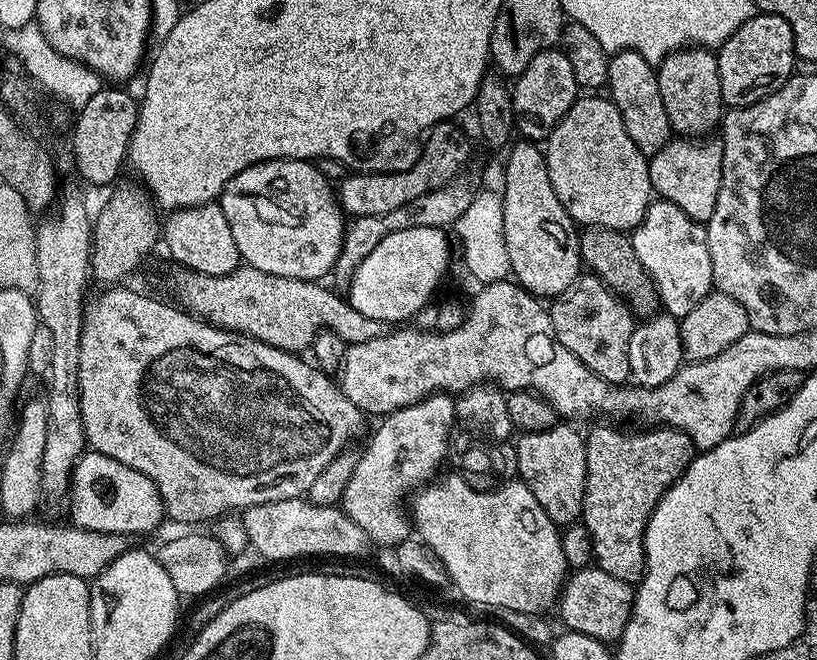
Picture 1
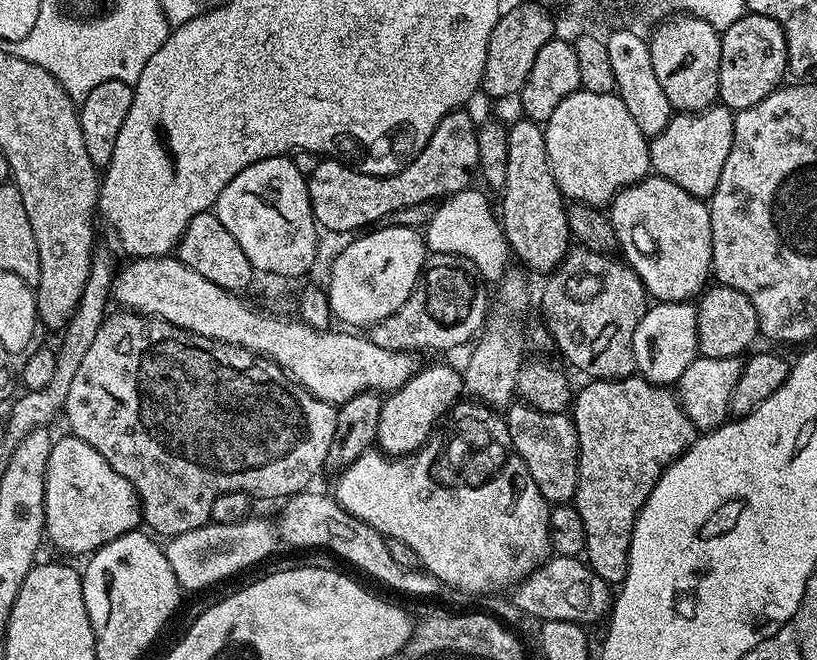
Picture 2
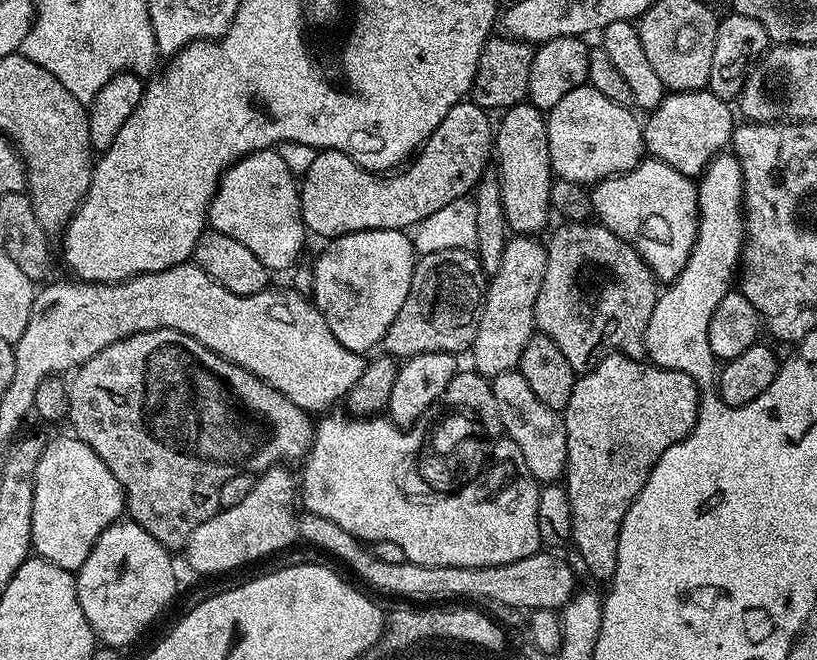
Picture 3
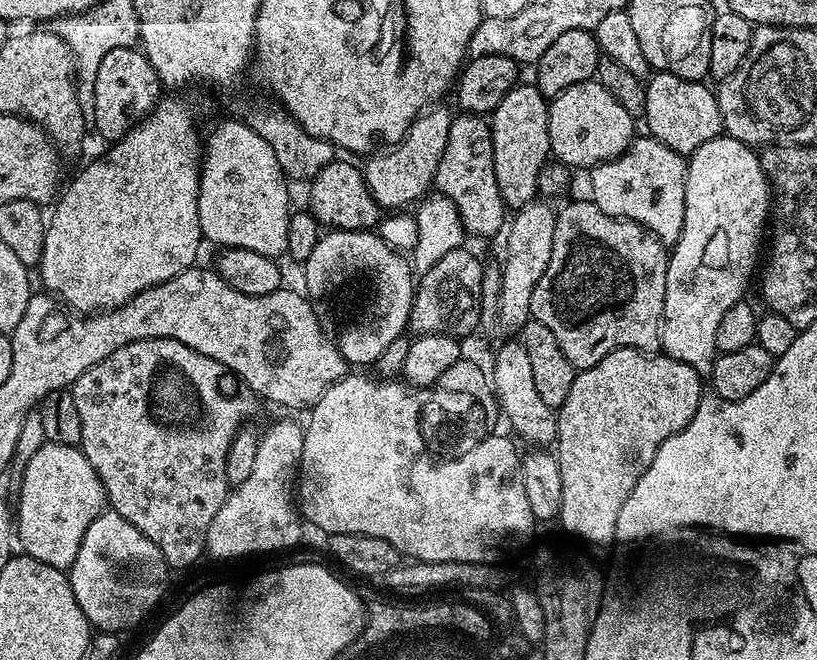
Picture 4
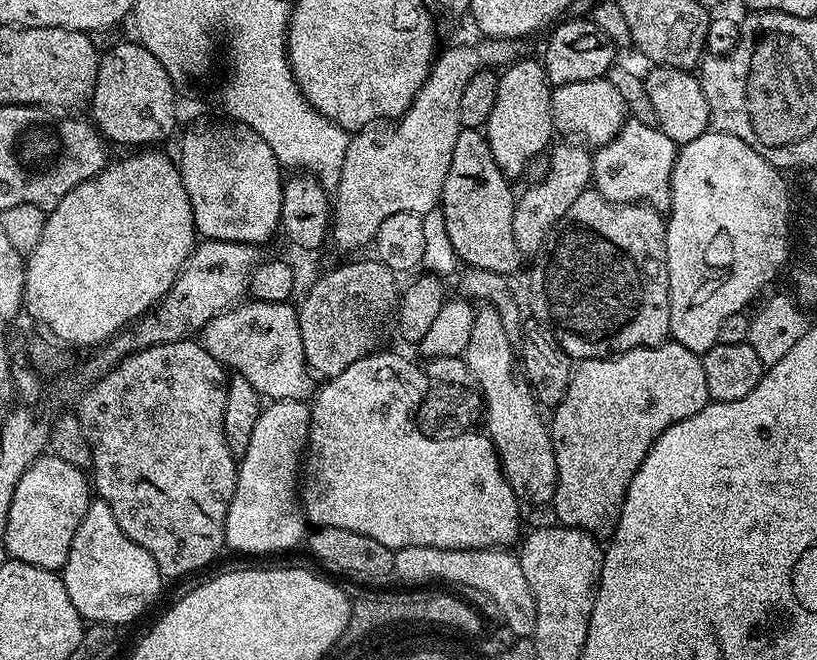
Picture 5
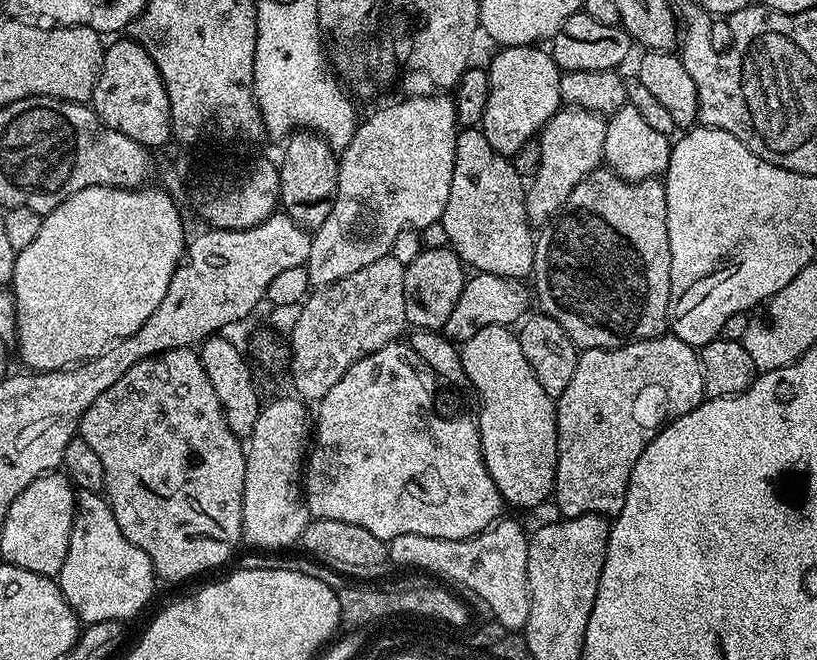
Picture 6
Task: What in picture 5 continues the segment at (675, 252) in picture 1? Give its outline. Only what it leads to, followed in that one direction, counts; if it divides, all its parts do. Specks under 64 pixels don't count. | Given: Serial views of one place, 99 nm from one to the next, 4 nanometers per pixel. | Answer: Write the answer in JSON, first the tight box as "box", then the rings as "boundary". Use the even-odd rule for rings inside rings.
{"box":[592,118,678,210],"boundary":[[[631,118],[625,119],[616,131],[616,135],[592,152],[592,184],[595,191],[601,192],[605,198],[615,204],[639,202],[649,204],[657,210],[667,209],[672,202],[672,171],[677,151],[678,145],[670,138],[666,138],[664,131],[657,128],[655,124],[638,122]]]}

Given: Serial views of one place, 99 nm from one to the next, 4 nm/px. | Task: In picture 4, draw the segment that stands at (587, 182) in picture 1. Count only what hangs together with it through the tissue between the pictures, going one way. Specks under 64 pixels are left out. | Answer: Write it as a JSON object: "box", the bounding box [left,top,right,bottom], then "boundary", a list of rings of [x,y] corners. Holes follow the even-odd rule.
{"box":[548,78,634,170],"boundary":[[[593,78],[586,82],[578,82],[578,86],[570,86],[570,90],[551,97],[548,106],[551,155],[573,170],[591,170],[598,164],[618,158],[630,147],[634,139],[632,124],[634,117],[628,113],[626,106],[622,106],[622,102],[618,102],[618,98],[614,98],[614,94],[610,94],[610,90],[606,90],[606,86],[602,86],[599,80]]]}

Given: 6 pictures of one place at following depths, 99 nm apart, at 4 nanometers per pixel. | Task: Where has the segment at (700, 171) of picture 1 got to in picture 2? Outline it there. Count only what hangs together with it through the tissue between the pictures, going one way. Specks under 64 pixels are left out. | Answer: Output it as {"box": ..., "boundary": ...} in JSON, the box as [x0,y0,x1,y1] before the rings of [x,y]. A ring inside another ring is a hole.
{"box":[648,102,735,198],"boundary":[[[719,102],[701,112],[676,112],[662,132],[648,141],[651,171],[690,194],[710,198],[722,178],[730,146],[734,146],[735,121],[733,109]]]}

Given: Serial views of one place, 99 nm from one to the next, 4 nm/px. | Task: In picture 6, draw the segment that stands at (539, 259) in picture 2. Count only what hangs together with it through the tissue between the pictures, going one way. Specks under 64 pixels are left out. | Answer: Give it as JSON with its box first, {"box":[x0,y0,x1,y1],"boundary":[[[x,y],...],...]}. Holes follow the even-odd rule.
{"box":[479,44,562,158],"boundary":[[[523,44],[513,48],[504,46],[499,51],[500,53],[486,64],[490,94],[479,127],[486,142],[490,142],[496,152],[510,158],[518,150],[522,150],[522,146],[533,143],[544,123],[555,112],[560,111],[562,73],[547,47]]]}

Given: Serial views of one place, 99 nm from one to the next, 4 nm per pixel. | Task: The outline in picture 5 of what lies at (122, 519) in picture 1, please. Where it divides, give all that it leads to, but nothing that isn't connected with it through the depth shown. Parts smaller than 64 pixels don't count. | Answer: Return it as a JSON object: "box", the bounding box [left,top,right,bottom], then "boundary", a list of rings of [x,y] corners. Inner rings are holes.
{"box":[2,454,90,572],"boundary":[[[51,454],[38,457],[24,471],[22,478],[18,478],[18,486],[14,486],[14,498],[6,518],[6,534],[2,537],[9,557],[30,566],[60,572],[70,554],[74,533],[82,518],[86,518],[89,503],[90,480],[81,469]]]}

